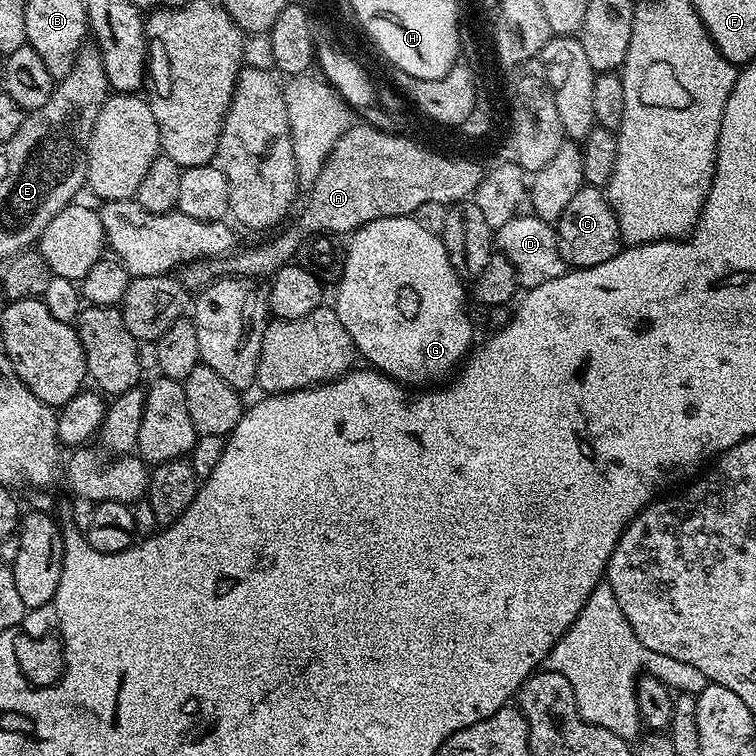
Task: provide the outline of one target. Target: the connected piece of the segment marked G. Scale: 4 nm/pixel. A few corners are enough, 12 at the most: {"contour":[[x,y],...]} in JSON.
{"contour":[[412,216],[351,233],[334,291],[357,353],[405,386],[474,347],[465,281]]}

